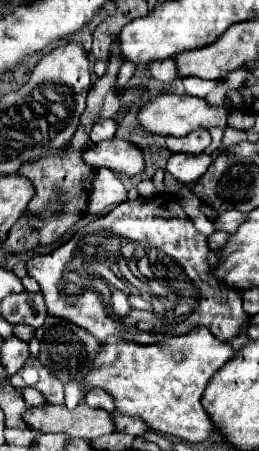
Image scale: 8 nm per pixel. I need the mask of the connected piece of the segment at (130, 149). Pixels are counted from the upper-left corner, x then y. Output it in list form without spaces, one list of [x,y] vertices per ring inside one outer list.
[[[117,138],[91,146],[83,154],[83,160],[95,168],[105,166],[125,176],[135,176],[145,170],[145,152],[139,146]]]

